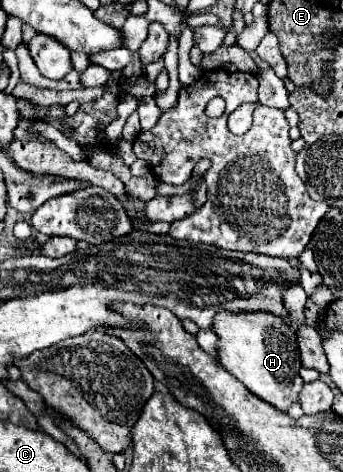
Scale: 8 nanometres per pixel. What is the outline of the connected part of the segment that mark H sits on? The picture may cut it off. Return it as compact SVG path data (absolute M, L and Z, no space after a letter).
M218 313L212 331L218 335L218 361L254 395L282 411L298 401L304 381L298 375L302 361L292 325L286 325L280 317L272 317L272 313Z

